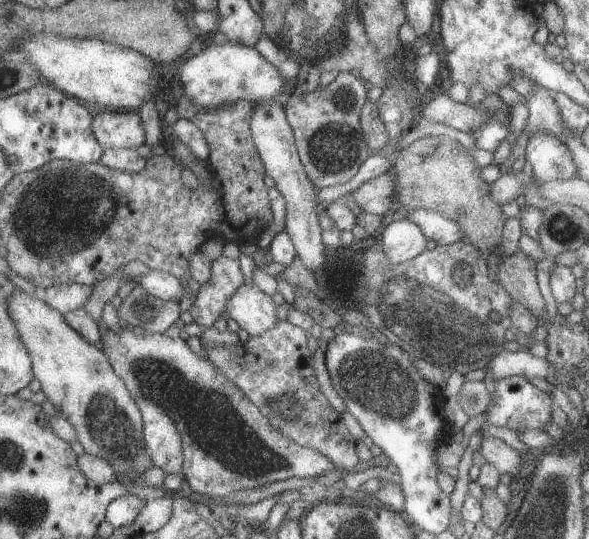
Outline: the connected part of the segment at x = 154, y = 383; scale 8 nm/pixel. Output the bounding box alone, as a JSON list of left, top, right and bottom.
[102,325,335,496]

